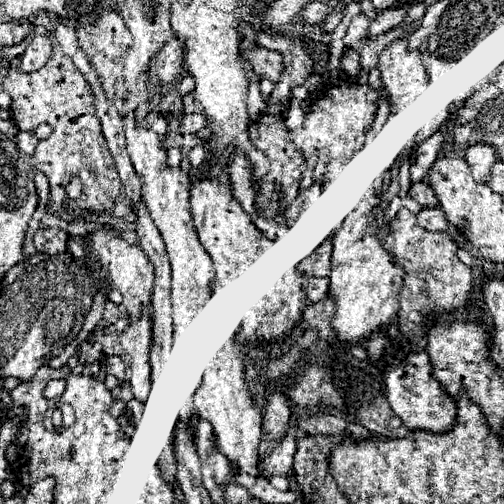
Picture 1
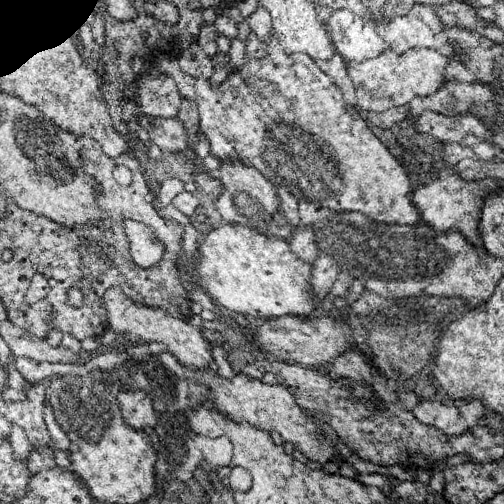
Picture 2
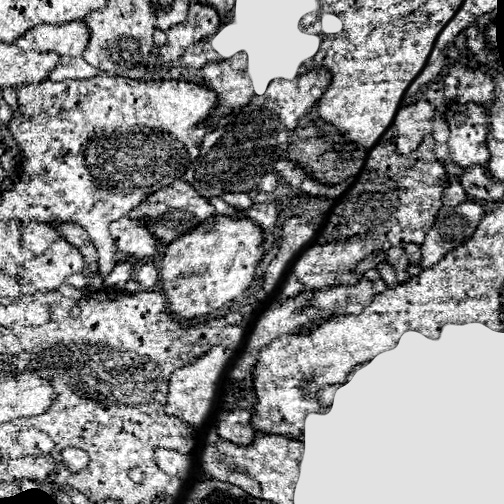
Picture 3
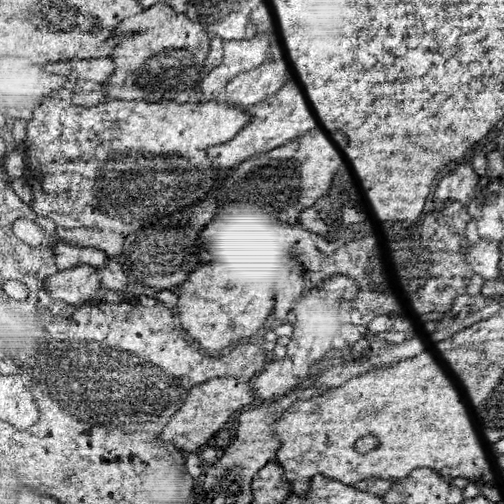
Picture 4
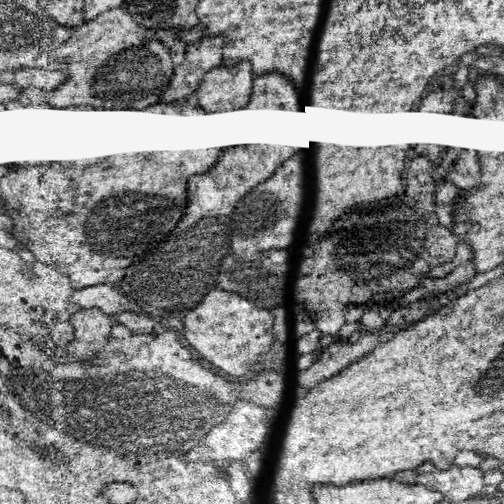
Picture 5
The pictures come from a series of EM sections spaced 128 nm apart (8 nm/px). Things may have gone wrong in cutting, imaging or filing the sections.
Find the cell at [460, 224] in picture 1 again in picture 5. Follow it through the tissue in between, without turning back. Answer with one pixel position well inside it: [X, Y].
[114, 64]

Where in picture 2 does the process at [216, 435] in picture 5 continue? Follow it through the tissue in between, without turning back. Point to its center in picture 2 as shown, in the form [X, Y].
[188, 344]

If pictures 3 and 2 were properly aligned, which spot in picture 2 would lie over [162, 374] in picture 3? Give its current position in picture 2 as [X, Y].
[118, 276]

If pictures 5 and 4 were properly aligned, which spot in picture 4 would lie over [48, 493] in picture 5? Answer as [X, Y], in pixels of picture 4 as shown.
[2, 439]

